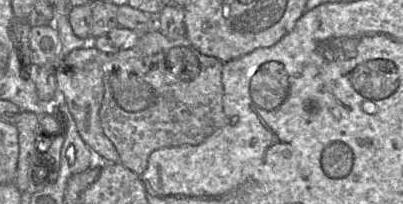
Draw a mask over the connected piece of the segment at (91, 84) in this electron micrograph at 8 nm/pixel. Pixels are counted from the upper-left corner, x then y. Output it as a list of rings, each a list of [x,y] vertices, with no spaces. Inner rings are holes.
[[[87,44],[85,48],[71,51],[58,64],[55,77],[59,98],[67,105],[84,143],[90,150],[97,152],[106,163],[120,163],[120,156],[113,143],[104,134],[99,118],[99,110],[104,96],[102,66],[109,56],[95,46]]]

